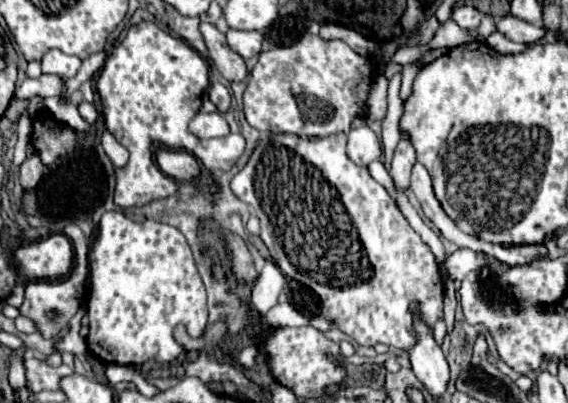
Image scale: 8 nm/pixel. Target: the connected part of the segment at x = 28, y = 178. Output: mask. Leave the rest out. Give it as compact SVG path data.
M27 146L27 160L21 164L21 172L19 172L19 184L23 186L23 190L33 190L37 184L39 184L39 180L41 180L41 176L43 176L43 162L41 162L41 158L37 156L37 152L35 152L35 148L33 146Z

